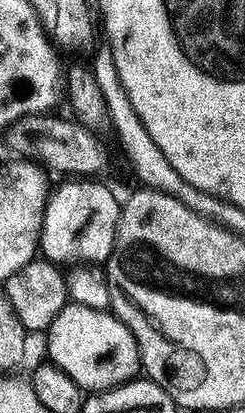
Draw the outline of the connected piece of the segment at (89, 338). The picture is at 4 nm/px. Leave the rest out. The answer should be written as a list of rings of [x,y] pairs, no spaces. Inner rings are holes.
[[[67,304],[46,330],[48,357],[78,387],[85,391],[114,389],[133,380],[141,372],[140,343],[129,329],[108,309]]]

